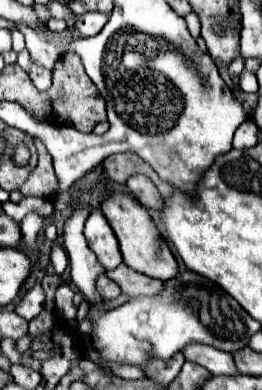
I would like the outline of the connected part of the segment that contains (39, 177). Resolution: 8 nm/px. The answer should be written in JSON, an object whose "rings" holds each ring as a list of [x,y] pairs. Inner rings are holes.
{"rings":[[[35,139],[35,145],[37,145],[37,153],[39,153],[39,163],[31,171],[25,185],[21,187],[21,193],[49,199],[49,197],[53,197],[53,193],[57,193],[57,177],[55,177],[53,163],[51,163],[47,149],[37,139]]]}

